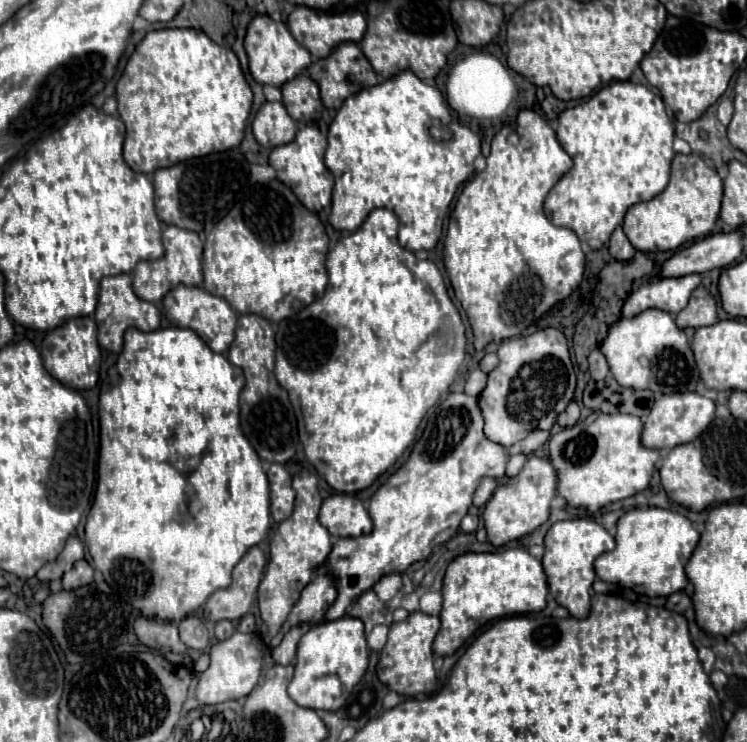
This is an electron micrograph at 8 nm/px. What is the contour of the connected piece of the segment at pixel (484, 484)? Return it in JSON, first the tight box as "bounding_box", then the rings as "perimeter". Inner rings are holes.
{"bounding_box":[472,478,498,508],"perimeter":[[[485,478],[482,480],[478,488],[476,489],[472,504],[477,508],[482,508],[486,502],[491,498],[492,494],[495,491],[495,488],[498,487],[497,479],[495,478]]]}

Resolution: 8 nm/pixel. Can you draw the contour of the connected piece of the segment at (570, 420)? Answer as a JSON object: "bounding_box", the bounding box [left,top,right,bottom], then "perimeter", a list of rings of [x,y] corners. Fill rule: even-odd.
{"bounding_box":[558,402,580,426],"perimeter":[[[572,402],[572,404],[566,408],[566,412],[558,418],[558,424],[560,424],[560,426],[572,426],[578,418],[580,418],[580,410],[578,410],[578,406]]]}

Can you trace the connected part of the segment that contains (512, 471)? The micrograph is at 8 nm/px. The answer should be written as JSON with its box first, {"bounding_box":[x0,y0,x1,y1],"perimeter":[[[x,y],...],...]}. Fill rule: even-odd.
{"bounding_box":[506,454,526,476],"perimeter":[[[516,454],[516,456],[512,456],[510,462],[508,462],[508,472],[506,472],[506,476],[516,476],[516,474],[522,470],[524,462],[526,462],[526,454]]]}

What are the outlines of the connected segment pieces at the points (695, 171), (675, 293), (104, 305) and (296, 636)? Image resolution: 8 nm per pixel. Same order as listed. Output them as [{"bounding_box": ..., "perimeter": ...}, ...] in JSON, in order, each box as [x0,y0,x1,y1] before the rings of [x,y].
[{"bounding_box":[624,154,724,252],"perimeter":[[[676,154],[666,190],[648,202],[634,204],[624,218],[624,232],[632,246],[642,252],[668,252],[684,242],[706,236],[716,226],[722,206],[724,182],[716,168],[700,154]]]},{"bounding_box":[622,274,700,318],"perimeter":[[[686,274],[680,278],[656,278],[646,284],[642,282],[624,302],[622,316],[632,318],[648,308],[660,308],[668,314],[678,314],[688,304],[692,290],[700,282],[700,274]]]},{"bounding_box":[94,274,160,352],"perimeter":[[[128,274],[102,278],[94,318],[96,318],[96,324],[98,324],[98,342],[108,352],[120,352],[122,350],[122,336],[124,336],[126,328],[138,328],[142,332],[150,332],[150,330],[160,328],[160,312],[158,312],[158,308],[152,302],[140,300],[134,294],[132,278]]]},{"bounding_box":[274,624,310,666],"perimeter":[[[298,624],[294,626],[282,640],[282,644],[274,650],[274,658],[278,664],[286,666],[286,664],[292,664],[294,658],[296,658],[296,646],[298,646],[298,640],[302,638],[302,634],[310,628],[310,624]]]}]

